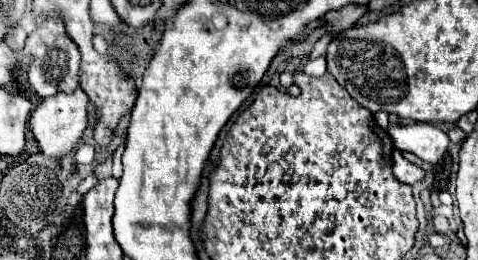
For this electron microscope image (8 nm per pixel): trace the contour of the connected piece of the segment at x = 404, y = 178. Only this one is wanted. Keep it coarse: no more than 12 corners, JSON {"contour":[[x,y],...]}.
{"contour":[[393,150],[393,174],[405,184],[421,180],[425,172]]}

